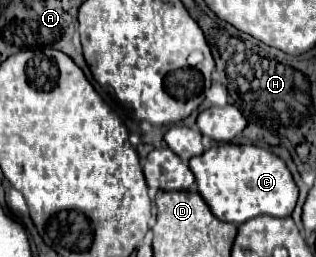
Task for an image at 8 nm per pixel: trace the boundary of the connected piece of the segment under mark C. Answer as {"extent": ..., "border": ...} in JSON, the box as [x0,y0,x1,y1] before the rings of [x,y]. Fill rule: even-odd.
{"extent":[189,143,299,225],"border":[[[215,143],[203,155],[193,157],[189,167],[195,173],[201,197],[209,205],[211,213],[221,221],[241,225],[259,215],[291,217],[297,205],[299,187],[295,185],[291,171],[281,157],[263,147]],[[209,167],[215,171],[209,171]]]}

